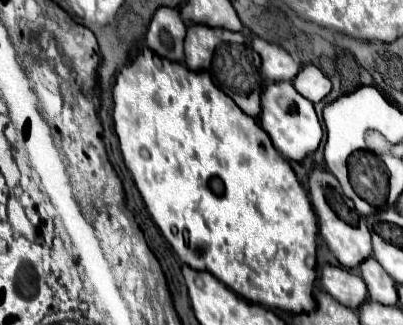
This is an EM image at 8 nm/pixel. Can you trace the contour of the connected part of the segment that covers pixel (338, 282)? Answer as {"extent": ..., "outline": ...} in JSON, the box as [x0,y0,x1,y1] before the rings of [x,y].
{"extent":[319,265,369,309],"outline":[[[325,265],[319,271],[319,275],[321,275],[319,279],[321,287],[349,309],[359,309],[369,297],[365,281],[347,269]]]}

